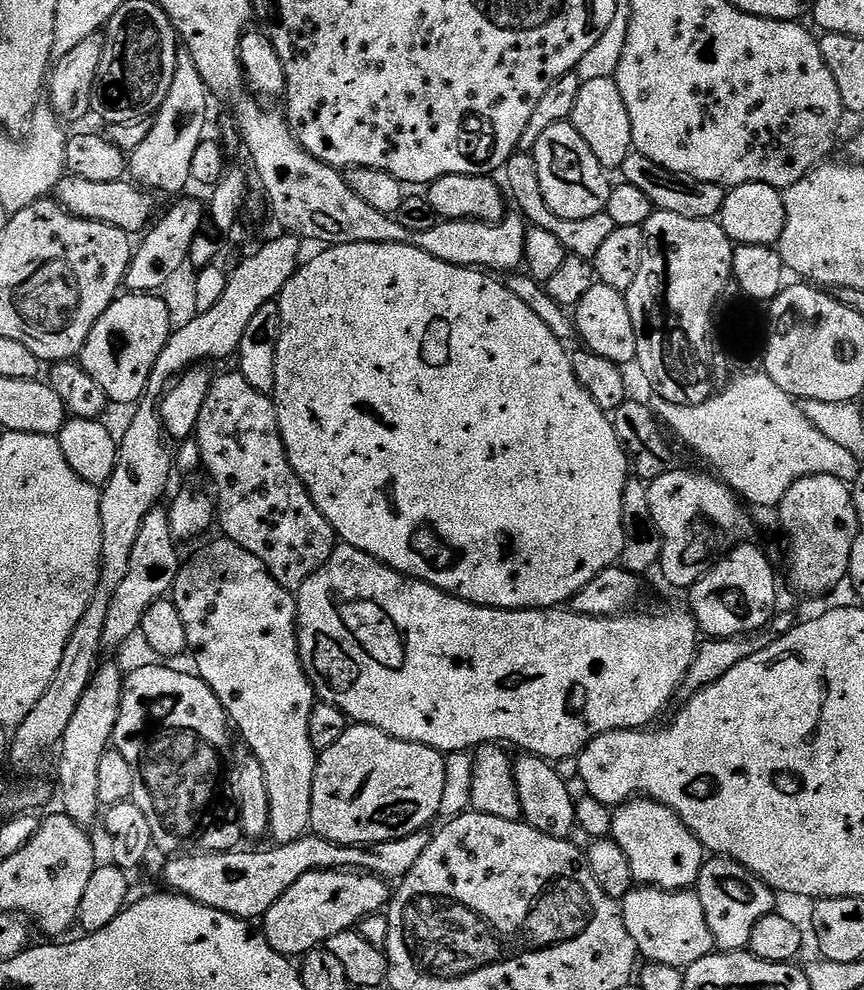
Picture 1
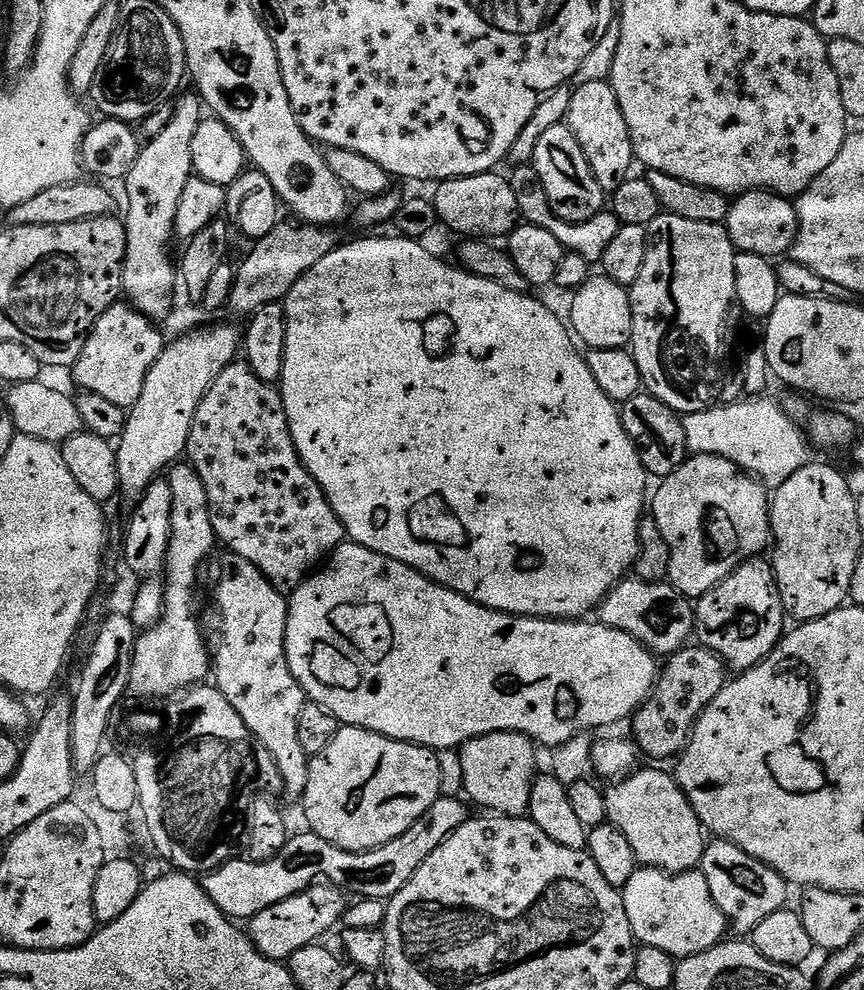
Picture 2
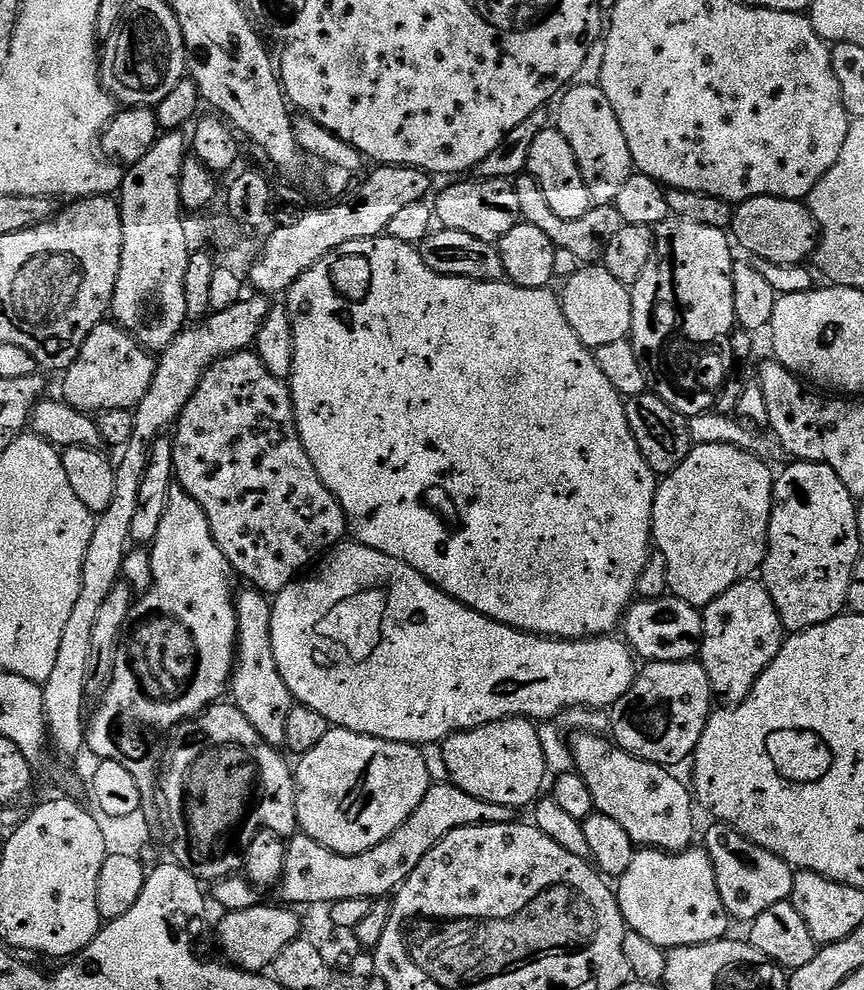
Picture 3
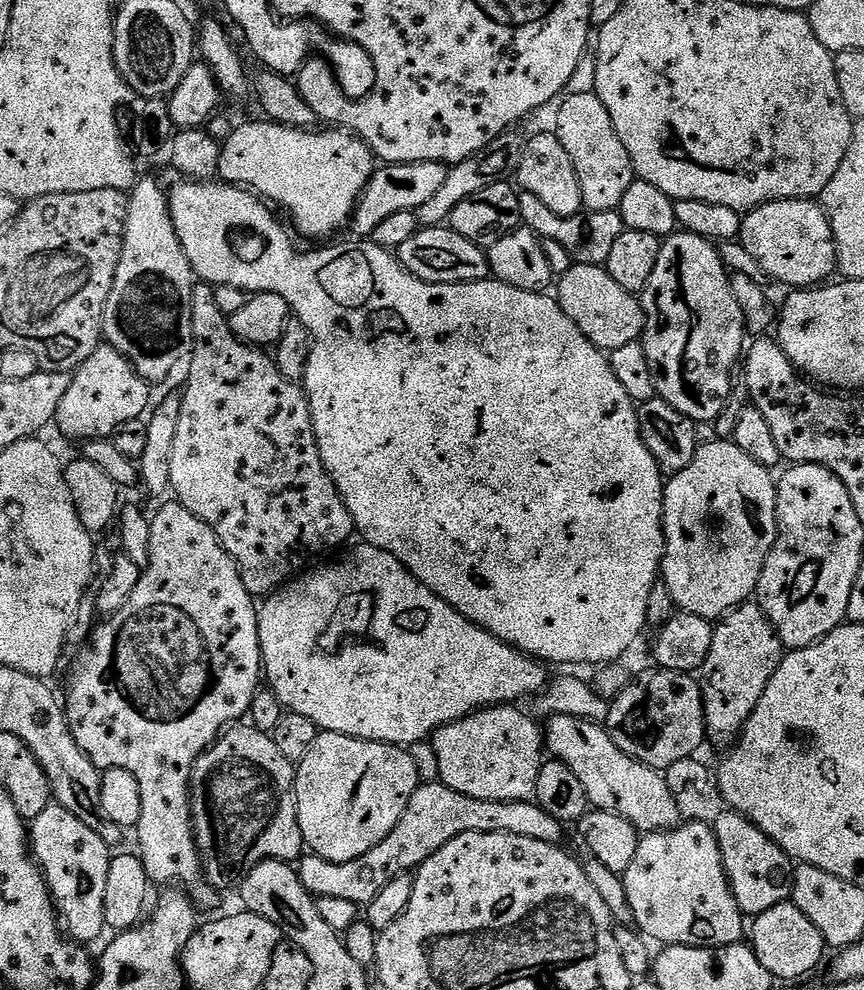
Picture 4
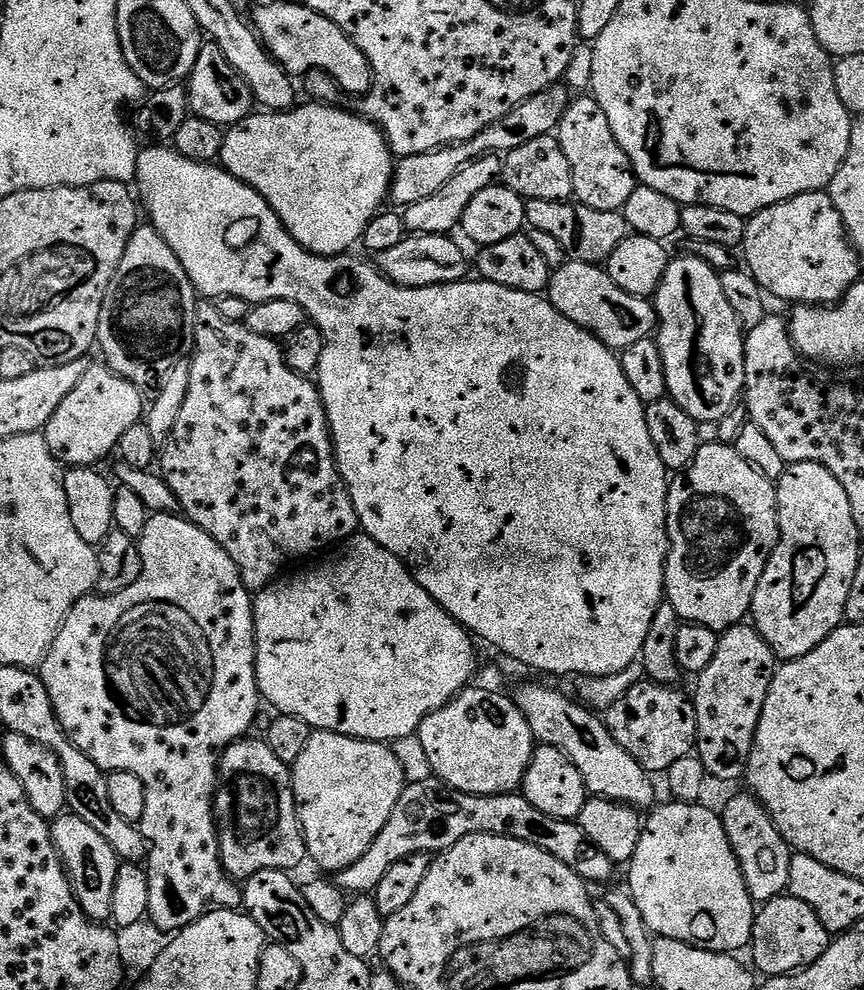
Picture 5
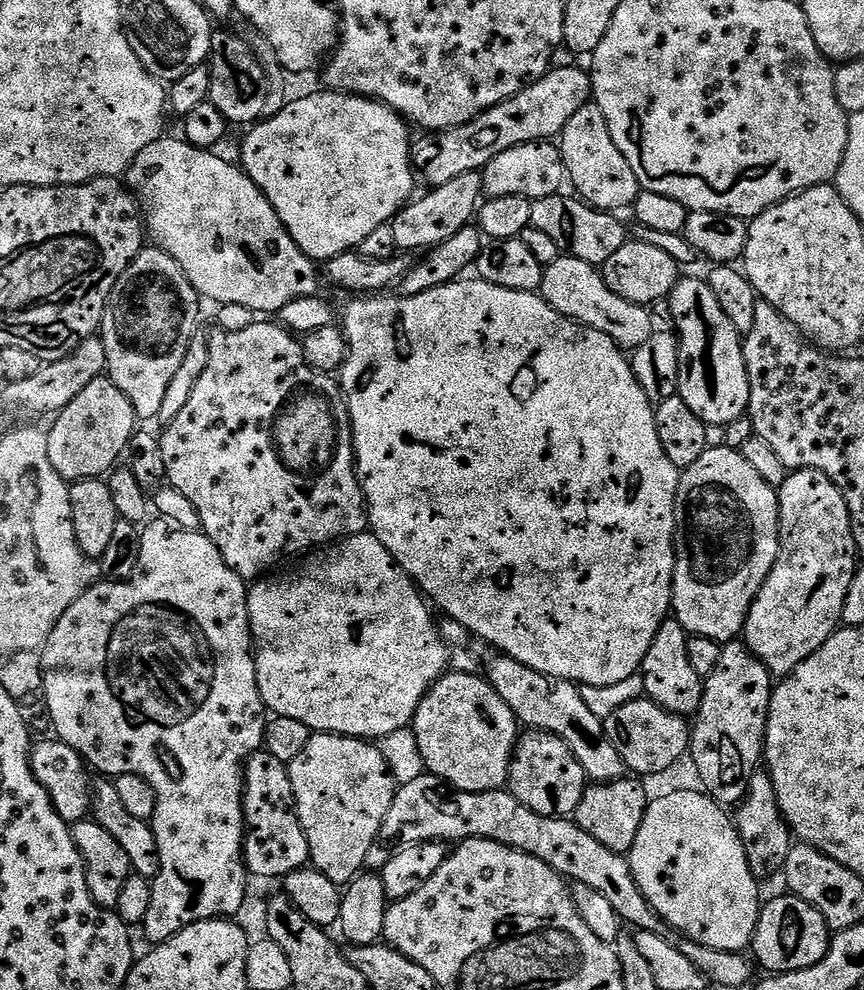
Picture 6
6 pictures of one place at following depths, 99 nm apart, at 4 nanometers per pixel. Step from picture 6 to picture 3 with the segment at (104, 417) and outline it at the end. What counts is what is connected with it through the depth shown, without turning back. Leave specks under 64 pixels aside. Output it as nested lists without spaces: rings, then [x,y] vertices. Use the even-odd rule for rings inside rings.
[[[115,322],[94,326],[76,361],[63,373],[64,403],[80,412],[99,414],[110,410],[135,410],[146,398],[156,373],[157,357],[143,348],[133,336]]]

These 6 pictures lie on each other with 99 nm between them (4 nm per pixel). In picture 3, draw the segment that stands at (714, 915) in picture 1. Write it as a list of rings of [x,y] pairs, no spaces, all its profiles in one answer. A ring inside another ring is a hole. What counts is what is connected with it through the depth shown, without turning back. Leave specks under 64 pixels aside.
[[[712,822],[702,841],[718,882],[718,894],[733,921],[751,922],[770,906],[785,903],[792,894],[794,870],[782,858],[770,854],[762,846],[750,842],[728,824]]]

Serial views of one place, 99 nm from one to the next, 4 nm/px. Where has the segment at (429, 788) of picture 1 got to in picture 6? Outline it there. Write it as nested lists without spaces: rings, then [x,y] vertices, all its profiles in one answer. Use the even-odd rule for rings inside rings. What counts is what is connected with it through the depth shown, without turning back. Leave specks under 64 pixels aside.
[[[313,734],[310,742],[306,742],[306,750],[302,750],[302,754],[298,754],[298,758],[287,765],[290,786],[294,790],[296,813],[310,846],[311,867],[326,874],[330,882],[341,886],[349,885],[365,871],[366,854],[370,854],[370,846],[374,846],[374,842],[380,839],[382,822],[386,814],[390,814],[390,806],[396,797],[398,785],[392,777],[386,758],[382,758],[375,743],[367,740],[354,736]]]

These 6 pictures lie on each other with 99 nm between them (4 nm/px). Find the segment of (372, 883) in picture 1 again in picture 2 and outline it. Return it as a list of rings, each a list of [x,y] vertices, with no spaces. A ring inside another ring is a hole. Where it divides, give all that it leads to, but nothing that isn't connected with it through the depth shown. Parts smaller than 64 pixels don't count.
[[[317,882],[313,888],[299,892],[297,896],[278,902],[278,906],[270,906],[270,910],[262,910],[247,925],[246,931],[256,947],[266,958],[287,962],[294,953],[302,950],[302,946],[317,943],[335,924],[339,925],[344,919],[346,896],[339,888],[331,884]]]

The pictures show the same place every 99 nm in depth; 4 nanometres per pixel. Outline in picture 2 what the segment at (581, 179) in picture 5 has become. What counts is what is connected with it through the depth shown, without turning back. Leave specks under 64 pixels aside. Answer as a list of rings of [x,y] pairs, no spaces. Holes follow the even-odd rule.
[[[608,80],[576,84],[572,88],[570,110],[566,121],[568,129],[578,138],[578,146],[582,146],[582,154],[586,154],[586,162],[590,162],[590,170],[594,170],[594,178],[598,178],[598,186],[602,186],[605,194],[611,194],[622,186],[633,175],[632,135],[626,126],[626,118],[622,118],[622,106],[618,106],[618,98],[614,94]]]

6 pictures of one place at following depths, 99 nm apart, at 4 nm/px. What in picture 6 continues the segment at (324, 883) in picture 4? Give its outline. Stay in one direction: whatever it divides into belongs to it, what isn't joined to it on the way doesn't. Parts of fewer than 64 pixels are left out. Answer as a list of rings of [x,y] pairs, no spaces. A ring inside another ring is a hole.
[[[431,774],[399,785],[390,806],[390,814],[386,814],[382,822],[380,839],[370,846],[370,854],[366,854],[366,865],[372,870],[384,869],[390,855],[388,843],[403,846],[421,844],[427,840],[459,842],[474,838],[502,842],[502,846],[522,850],[546,862],[546,866],[569,881],[594,886],[594,890],[598,890],[598,894],[604,895],[610,901],[610,906],[614,906],[621,921],[633,929],[641,932],[665,931],[664,920],[642,894],[632,867],[628,865],[627,855],[606,850],[598,838],[590,838],[586,830],[579,828],[575,819],[534,814],[534,810],[522,806],[522,802],[518,802],[518,798],[514,798],[507,790],[460,792]]]

